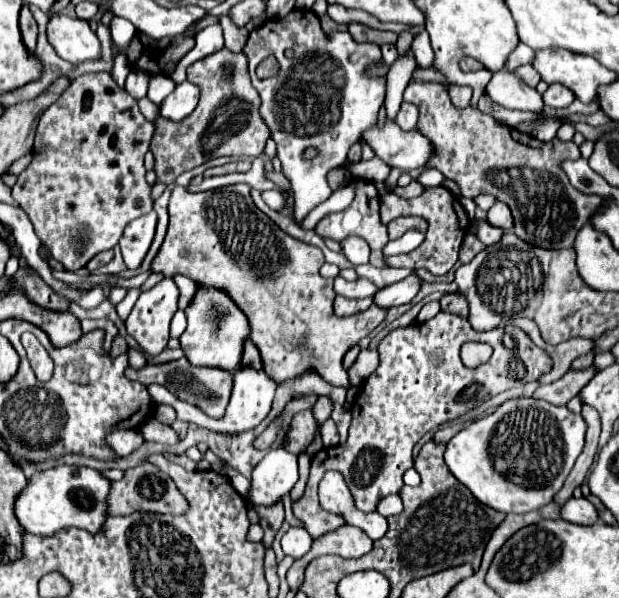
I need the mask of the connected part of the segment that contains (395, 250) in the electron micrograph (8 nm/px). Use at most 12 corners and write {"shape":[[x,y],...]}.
{"shape":[[409,229],[403,237],[383,247],[385,255],[413,251],[425,233]]}

